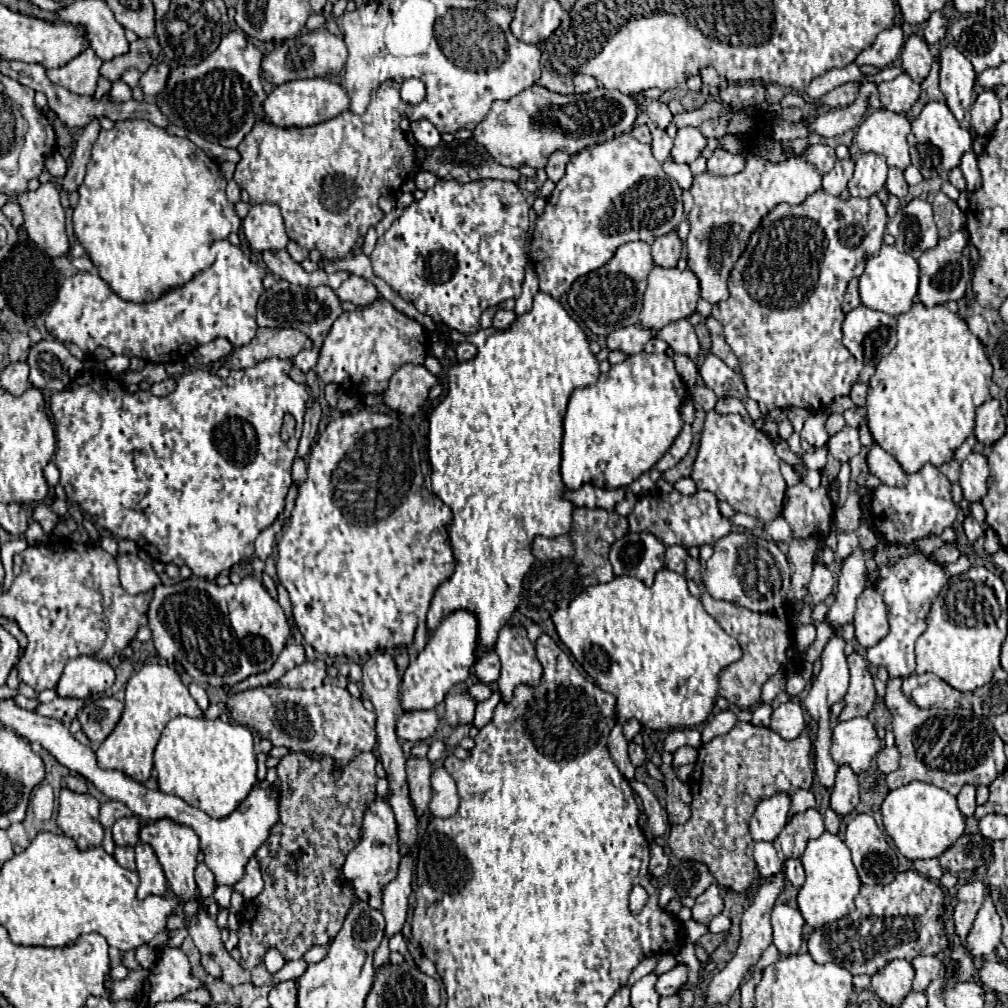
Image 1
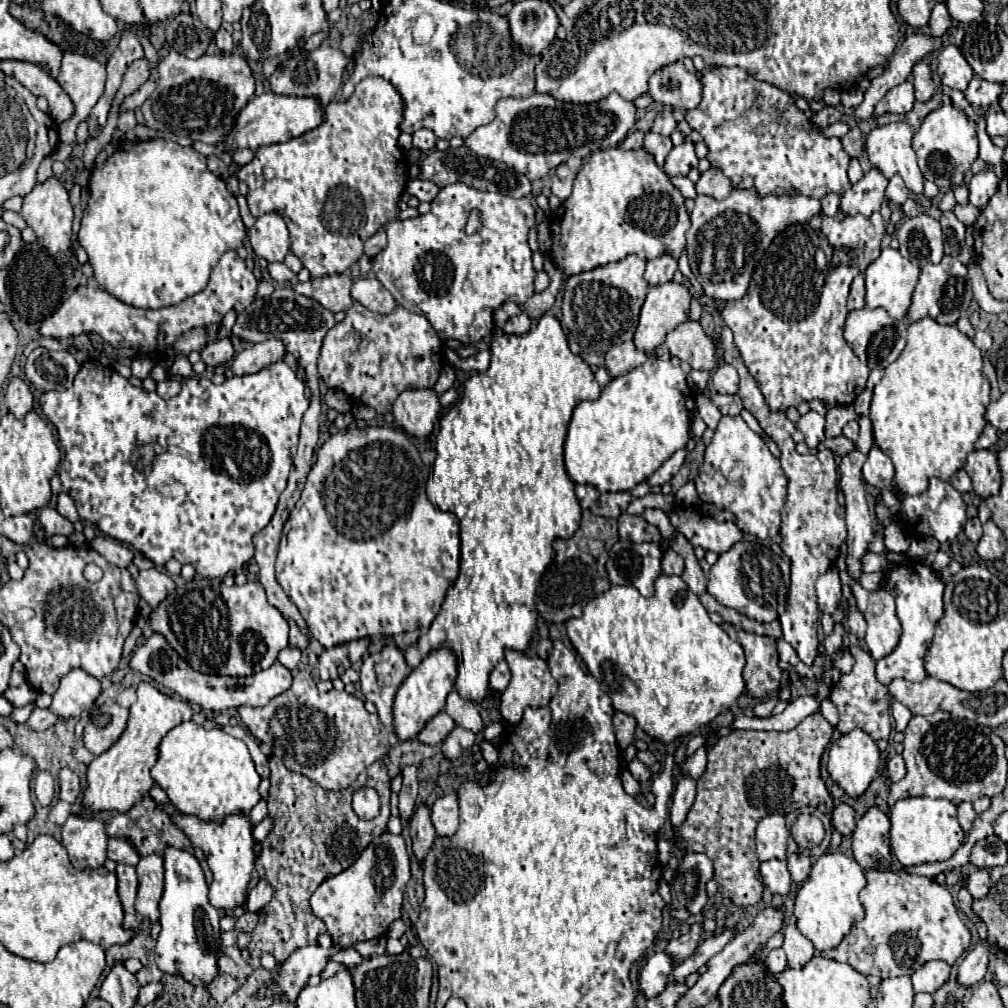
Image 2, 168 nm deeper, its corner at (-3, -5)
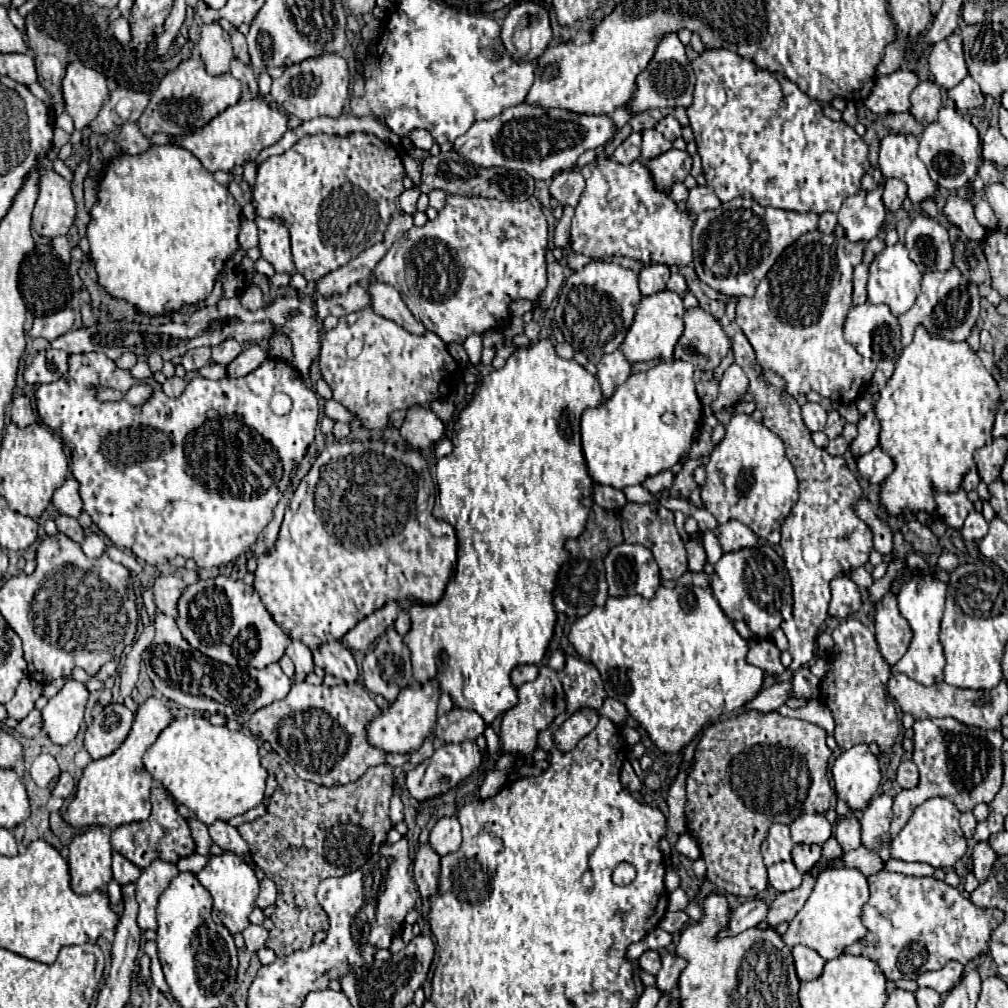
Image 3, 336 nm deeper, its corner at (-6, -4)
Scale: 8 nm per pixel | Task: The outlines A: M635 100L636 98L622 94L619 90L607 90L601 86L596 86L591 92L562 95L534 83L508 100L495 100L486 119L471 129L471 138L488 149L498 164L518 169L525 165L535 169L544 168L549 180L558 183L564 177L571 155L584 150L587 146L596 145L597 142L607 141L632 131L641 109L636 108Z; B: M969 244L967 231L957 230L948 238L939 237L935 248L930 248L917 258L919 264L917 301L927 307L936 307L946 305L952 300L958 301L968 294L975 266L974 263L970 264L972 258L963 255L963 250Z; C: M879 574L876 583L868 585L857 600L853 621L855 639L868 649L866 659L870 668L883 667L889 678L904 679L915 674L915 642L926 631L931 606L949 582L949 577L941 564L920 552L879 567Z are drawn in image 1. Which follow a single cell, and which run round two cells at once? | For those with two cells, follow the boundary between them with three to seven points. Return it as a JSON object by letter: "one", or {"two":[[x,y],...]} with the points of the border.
{"A":{"two":[[571,154],[563,150],[555,151],[547,159],[545,168]]},"B":"one","C":{"two":[[873,584],[885,604],[889,629],[886,635],[867,648]]}}

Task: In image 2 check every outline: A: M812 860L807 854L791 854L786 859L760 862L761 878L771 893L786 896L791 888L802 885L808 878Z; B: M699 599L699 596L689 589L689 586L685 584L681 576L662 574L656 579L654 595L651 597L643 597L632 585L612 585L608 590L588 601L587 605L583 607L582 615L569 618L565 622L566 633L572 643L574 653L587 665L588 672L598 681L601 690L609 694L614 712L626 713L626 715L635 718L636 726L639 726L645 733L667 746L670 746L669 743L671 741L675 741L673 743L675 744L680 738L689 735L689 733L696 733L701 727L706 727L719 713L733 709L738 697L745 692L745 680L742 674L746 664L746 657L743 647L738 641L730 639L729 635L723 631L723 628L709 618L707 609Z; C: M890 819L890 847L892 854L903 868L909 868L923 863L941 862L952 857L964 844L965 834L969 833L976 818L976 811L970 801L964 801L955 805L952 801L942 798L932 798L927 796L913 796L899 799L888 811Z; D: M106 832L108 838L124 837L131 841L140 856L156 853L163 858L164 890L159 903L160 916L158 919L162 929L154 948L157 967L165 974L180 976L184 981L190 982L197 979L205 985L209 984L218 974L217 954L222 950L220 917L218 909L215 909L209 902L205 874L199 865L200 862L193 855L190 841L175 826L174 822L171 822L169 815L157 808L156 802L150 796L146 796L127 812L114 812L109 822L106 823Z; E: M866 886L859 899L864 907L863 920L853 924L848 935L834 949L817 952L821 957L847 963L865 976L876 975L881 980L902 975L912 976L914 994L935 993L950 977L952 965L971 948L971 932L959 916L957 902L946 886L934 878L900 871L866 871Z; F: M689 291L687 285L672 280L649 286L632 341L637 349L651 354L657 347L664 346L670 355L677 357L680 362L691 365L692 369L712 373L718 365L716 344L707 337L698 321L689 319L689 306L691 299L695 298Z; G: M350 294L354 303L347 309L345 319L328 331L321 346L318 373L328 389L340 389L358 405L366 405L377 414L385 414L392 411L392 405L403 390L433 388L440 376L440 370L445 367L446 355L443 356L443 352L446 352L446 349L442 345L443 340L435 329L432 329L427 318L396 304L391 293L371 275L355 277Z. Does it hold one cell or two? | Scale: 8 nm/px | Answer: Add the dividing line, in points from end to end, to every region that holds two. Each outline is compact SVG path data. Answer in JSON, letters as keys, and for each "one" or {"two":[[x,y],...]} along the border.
{"A":{"two":[[787,857],[787,870],[793,885]]},"B":"one","C":{"two":[[956,805],[957,822],[966,833]]},"D":{"two":[[191,850],[170,845],[163,851],[162,855]]},"E":{"two":[[951,966],[944,960],[927,960],[911,975]]},"F":{"two":[[688,319],[675,326],[665,336],[664,345]]},"G":{"two":[[354,302],[357,300],[370,310],[382,313],[389,312],[396,304]]}}

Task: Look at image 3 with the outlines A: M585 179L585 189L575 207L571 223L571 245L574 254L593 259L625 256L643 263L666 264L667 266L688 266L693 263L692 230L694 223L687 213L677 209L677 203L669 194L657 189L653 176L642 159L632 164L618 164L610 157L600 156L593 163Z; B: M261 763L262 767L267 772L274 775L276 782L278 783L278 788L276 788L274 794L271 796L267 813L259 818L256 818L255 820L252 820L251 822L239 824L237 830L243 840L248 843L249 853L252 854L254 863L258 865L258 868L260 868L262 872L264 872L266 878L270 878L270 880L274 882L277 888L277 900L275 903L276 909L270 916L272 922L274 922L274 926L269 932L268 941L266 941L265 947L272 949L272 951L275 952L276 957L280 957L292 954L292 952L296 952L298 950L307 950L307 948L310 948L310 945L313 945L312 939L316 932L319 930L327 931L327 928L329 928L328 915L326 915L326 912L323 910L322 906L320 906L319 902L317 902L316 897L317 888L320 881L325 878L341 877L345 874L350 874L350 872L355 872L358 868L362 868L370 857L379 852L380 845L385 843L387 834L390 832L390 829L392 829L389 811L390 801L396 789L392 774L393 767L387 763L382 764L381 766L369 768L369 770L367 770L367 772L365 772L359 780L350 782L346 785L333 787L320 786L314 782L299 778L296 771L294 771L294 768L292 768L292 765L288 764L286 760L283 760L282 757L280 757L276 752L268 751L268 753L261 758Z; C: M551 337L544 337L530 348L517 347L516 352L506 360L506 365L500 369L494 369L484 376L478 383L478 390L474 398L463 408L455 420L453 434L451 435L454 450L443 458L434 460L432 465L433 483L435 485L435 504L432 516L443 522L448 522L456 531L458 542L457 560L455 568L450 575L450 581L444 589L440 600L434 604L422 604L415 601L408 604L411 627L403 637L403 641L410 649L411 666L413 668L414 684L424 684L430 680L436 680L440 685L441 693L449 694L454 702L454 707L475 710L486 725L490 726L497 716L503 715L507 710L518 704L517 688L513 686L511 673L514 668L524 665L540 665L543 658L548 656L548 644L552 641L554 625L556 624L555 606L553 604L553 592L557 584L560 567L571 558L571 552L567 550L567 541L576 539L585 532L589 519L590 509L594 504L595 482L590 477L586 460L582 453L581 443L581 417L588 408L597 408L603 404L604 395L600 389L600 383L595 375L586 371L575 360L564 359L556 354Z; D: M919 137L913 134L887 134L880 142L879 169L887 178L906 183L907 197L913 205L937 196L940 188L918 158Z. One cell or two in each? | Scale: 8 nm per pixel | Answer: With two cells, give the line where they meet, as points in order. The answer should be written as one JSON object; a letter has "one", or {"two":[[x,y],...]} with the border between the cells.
{"A":"one","B":"one","C":"one","D":"one"}

